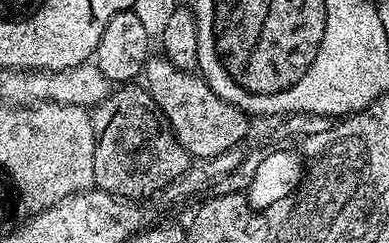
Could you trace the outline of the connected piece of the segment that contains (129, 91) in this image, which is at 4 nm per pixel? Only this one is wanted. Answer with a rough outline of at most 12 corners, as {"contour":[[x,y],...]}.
{"contour":[[144,87],[92,109],[93,183],[145,202],[191,157]]}

